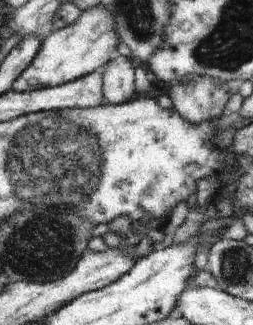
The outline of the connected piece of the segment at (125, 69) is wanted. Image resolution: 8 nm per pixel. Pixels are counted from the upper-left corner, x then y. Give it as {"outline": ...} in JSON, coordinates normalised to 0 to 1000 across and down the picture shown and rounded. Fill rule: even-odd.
{"outline":[[[466,169],[411,209],[407,292],[435,323],[470,323],[522,308],[542,280],[530,268],[530,209],[518,178]]]}

